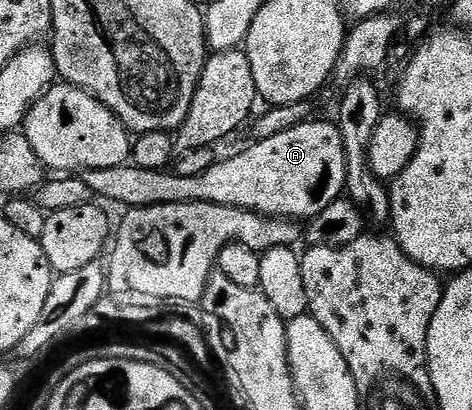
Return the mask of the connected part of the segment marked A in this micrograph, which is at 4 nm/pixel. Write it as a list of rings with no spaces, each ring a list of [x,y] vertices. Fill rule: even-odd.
[[[333,121],[302,122],[296,128],[288,128],[288,132],[251,143],[247,150],[223,162],[222,159],[216,160],[196,176],[180,176],[176,172],[145,170],[133,164],[123,164],[116,168],[83,170],[80,177],[88,188],[92,188],[95,199],[103,203],[119,202],[125,208],[211,202],[251,210],[253,214],[264,214],[268,218],[309,220],[324,212],[328,204],[343,197],[346,189],[344,140]]]

